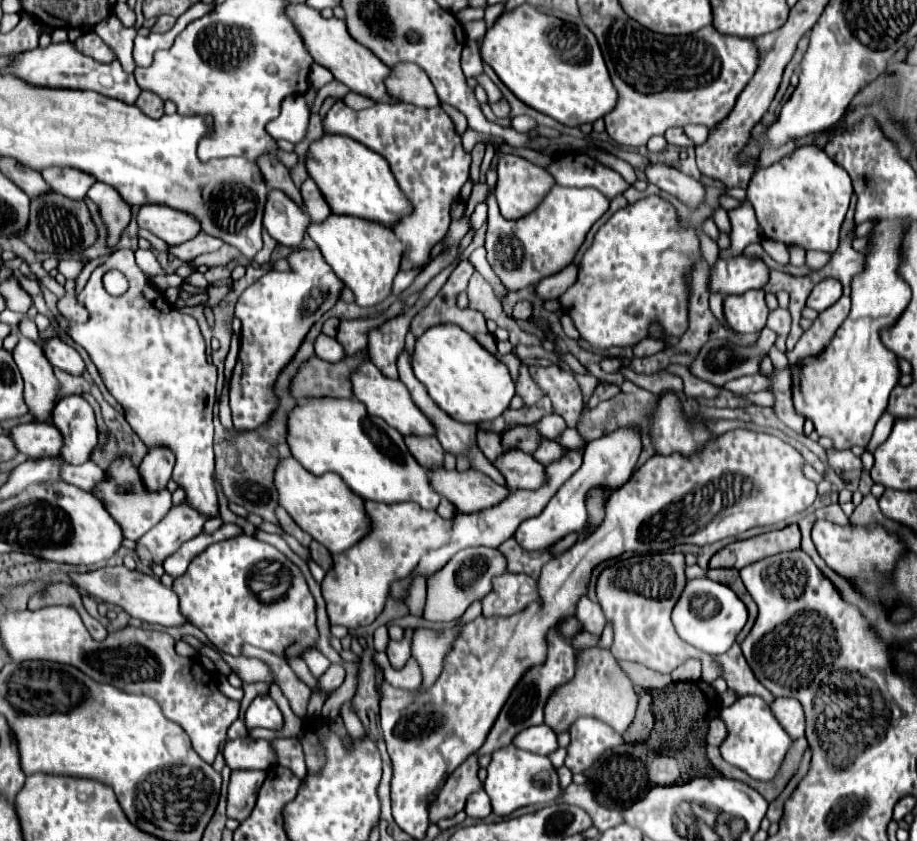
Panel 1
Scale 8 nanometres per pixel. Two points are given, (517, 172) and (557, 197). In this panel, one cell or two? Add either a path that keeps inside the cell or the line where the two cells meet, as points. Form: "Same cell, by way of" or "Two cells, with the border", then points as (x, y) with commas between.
Two cells, with the border (517, 219), (528, 215), (533, 209), (536, 209), (536, 206), (539, 206), (540, 202), (547, 196), (550, 188), (556, 184)

